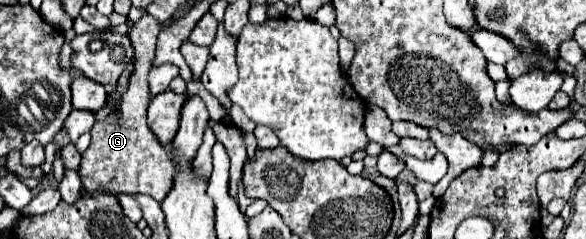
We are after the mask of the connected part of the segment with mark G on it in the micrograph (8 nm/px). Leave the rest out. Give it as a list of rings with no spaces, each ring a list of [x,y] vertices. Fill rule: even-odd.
[[[143,16],[133,24],[129,38],[135,48],[135,72],[129,82],[129,90],[125,98],[121,98],[121,118],[113,118],[113,114],[97,122],[91,130],[91,146],[83,152],[81,160],[81,182],[89,194],[101,192],[117,192],[117,194],[149,194],[157,202],[165,198],[169,186],[173,182],[173,160],[169,156],[169,148],[159,144],[155,134],[149,130],[145,114],[149,106],[149,86],[147,72],[151,70],[153,50],[159,34],[159,20],[153,16]]]

